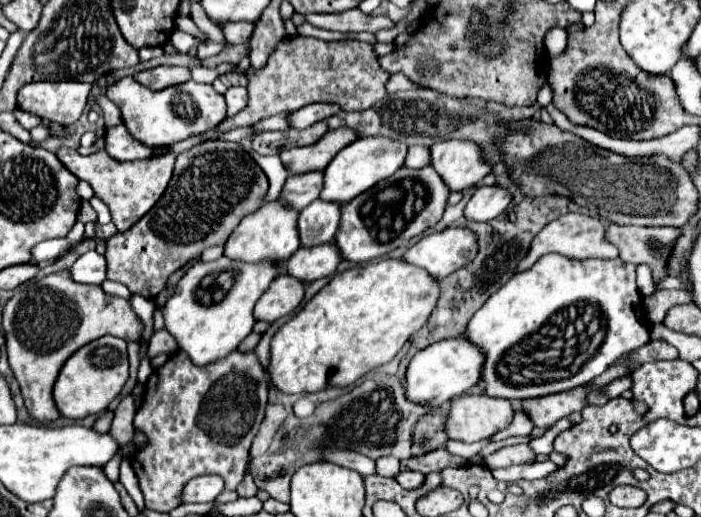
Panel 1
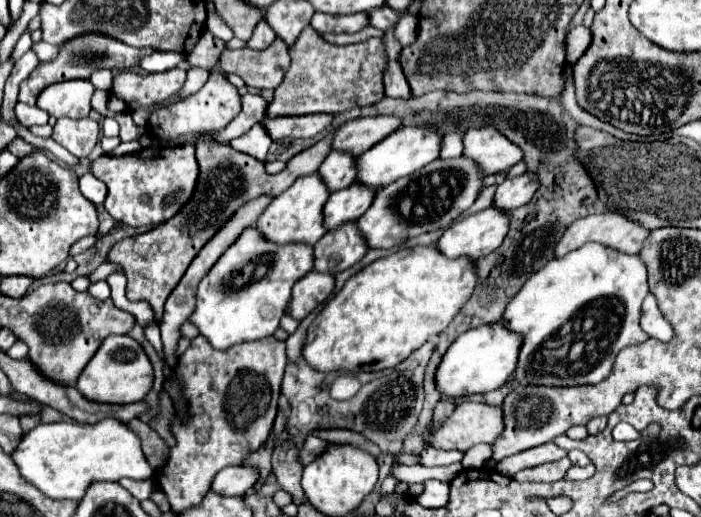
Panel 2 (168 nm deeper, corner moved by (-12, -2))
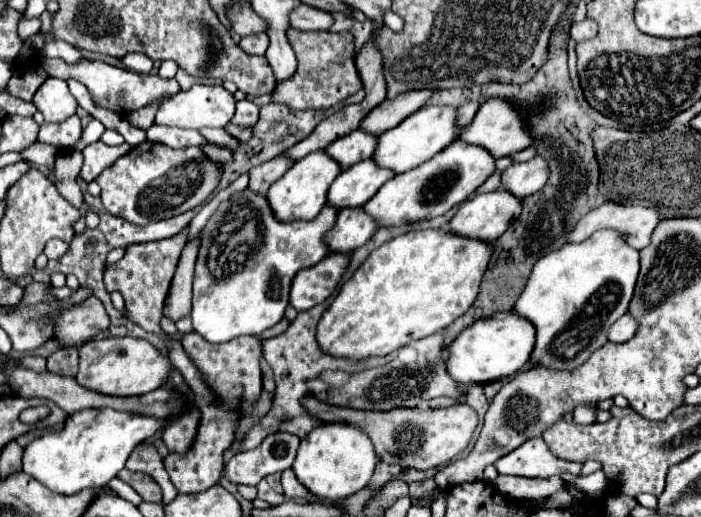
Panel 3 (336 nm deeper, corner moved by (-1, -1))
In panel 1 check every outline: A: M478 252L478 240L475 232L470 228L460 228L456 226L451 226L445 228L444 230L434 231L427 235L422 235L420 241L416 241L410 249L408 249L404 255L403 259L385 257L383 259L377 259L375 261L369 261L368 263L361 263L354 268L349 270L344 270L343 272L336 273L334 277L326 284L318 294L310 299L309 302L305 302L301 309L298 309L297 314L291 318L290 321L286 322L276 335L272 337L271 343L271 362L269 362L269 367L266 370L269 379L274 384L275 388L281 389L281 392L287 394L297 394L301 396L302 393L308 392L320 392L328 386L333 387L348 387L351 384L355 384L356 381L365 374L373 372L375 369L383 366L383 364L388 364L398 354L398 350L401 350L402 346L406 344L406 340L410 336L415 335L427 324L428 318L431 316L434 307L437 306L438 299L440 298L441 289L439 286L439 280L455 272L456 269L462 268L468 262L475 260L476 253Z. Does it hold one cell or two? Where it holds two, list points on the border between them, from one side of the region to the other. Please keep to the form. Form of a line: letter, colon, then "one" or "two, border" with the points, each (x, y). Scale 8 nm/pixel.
A: two, border (403, 259), (423, 267), (438, 280)

